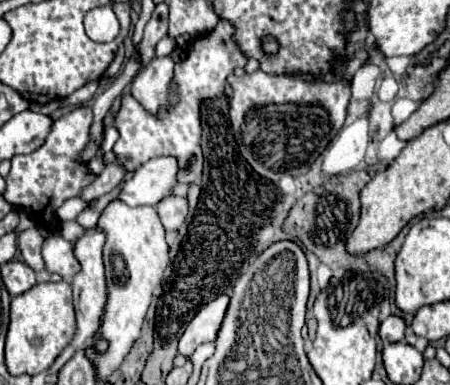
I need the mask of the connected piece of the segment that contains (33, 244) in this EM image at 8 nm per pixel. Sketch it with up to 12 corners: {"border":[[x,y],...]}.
{"border":[[35,227],[19,235],[23,261],[33,271],[43,271],[43,237]]}

